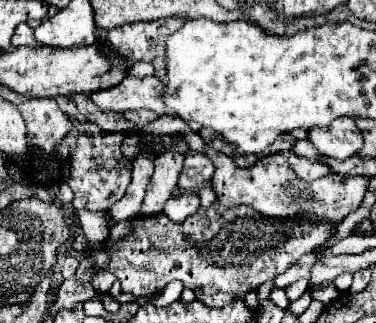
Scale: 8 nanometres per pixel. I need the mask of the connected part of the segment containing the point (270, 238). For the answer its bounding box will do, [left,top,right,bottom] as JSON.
[105,201,337,307]

